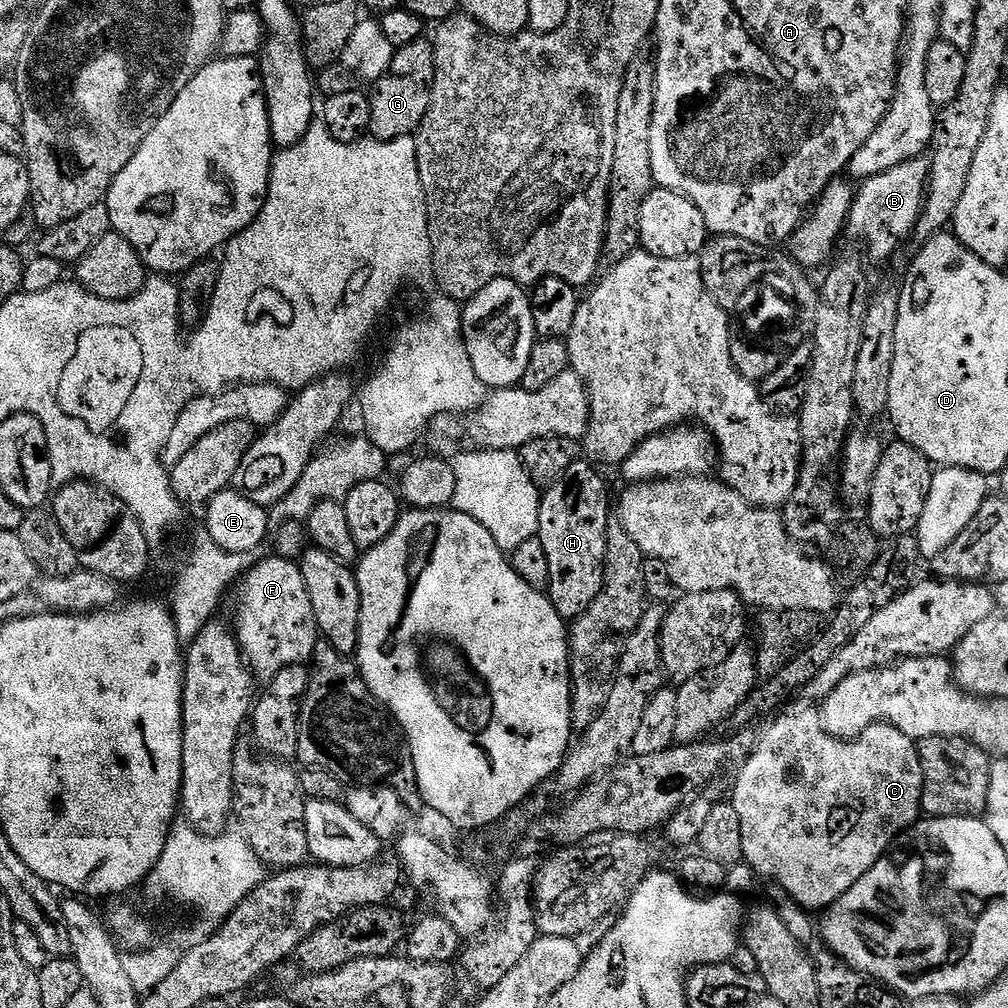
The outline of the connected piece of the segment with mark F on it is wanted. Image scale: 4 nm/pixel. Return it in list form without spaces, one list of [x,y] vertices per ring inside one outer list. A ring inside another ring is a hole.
[[[272,554],[269,560],[257,559],[243,573],[239,588],[240,613],[236,616],[234,635],[255,679],[267,682],[273,680],[278,670],[286,670],[286,666],[308,664],[316,655],[318,629],[299,563],[279,554]]]

